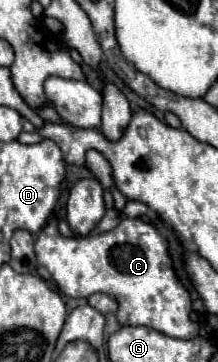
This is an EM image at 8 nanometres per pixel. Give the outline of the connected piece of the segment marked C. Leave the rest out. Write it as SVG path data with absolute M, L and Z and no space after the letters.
M121 218L119 226L109 232L81 236L81 238L65 238L57 230L57 220L47 222L47 226L39 232L35 242L37 262L45 266L65 296L71 298L87 298L95 292L111 294L117 300L117 320L123 326L147 326L157 332L169 334L173 338L191 340L199 334L199 324L191 320L191 296L189 290L183 286L181 278L173 268L173 260L169 254L169 242L159 230L141 218Z

